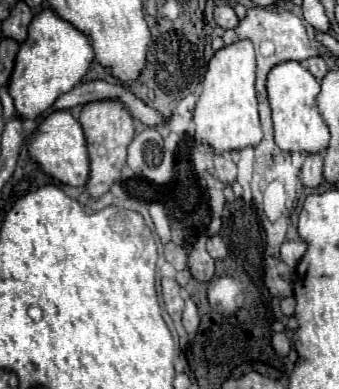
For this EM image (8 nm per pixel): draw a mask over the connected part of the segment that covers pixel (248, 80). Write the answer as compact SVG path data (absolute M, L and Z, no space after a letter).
M238 40L220 48L208 62L202 94L194 110L196 140L212 146L216 154L256 146L262 140L256 93L256 51L250 40Z

